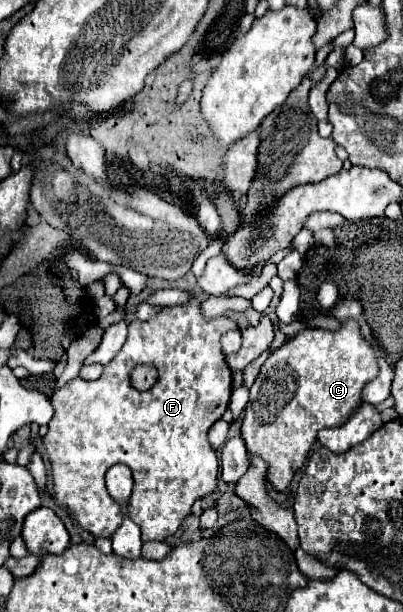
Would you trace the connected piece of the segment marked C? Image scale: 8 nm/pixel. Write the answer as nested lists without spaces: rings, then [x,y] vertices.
[[[346,322],[338,332],[324,328],[306,328],[296,336],[288,338],[272,356],[262,364],[262,370],[254,384],[250,386],[250,402],[244,410],[242,438],[250,456],[258,456],[268,464],[266,480],[278,490],[284,492],[298,468],[302,468],[306,454],[310,452],[318,430],[332,428],[342,424],[362,402],[362,388],[378,376],[376,354],[368,342],[362,340],[358,324]]]

